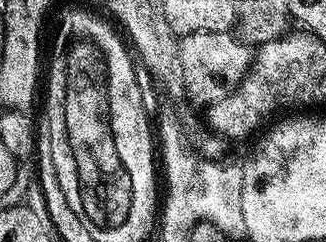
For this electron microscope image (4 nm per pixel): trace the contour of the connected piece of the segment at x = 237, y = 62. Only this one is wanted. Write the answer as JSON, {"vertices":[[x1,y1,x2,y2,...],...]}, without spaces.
{"vertices":[[194,31,183,34,179,43,185,94,193,97,201,107,226,100,236,93,244,85,254,65,253,50,231,32]]}

